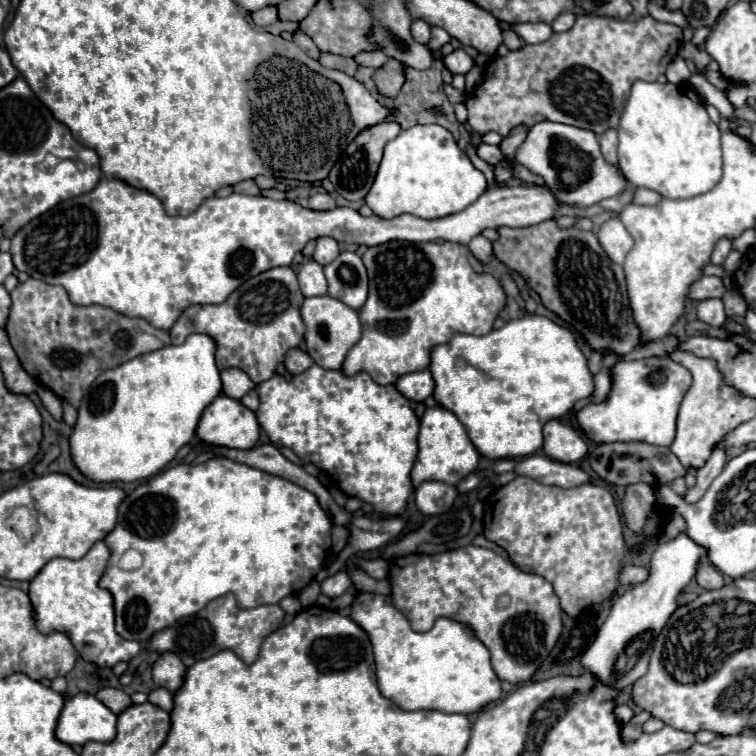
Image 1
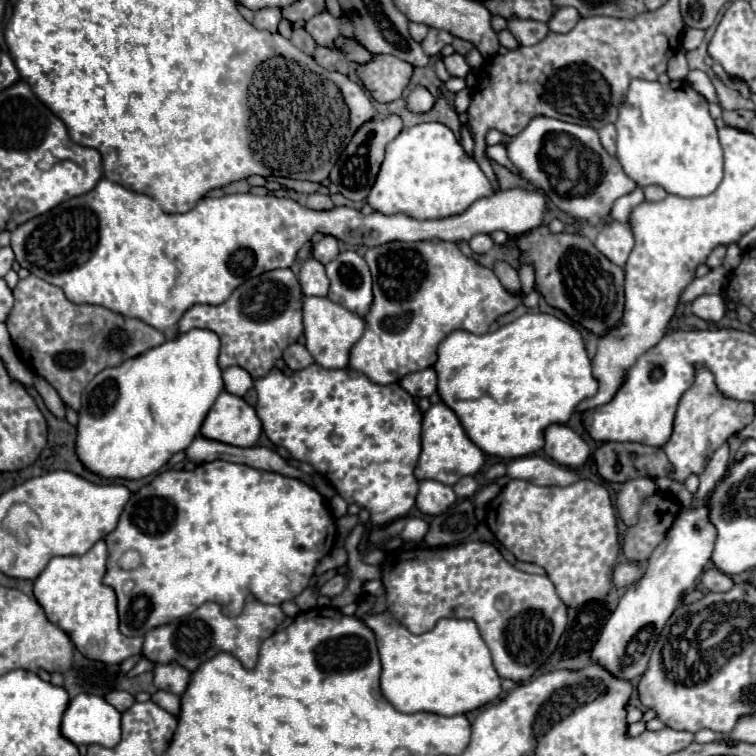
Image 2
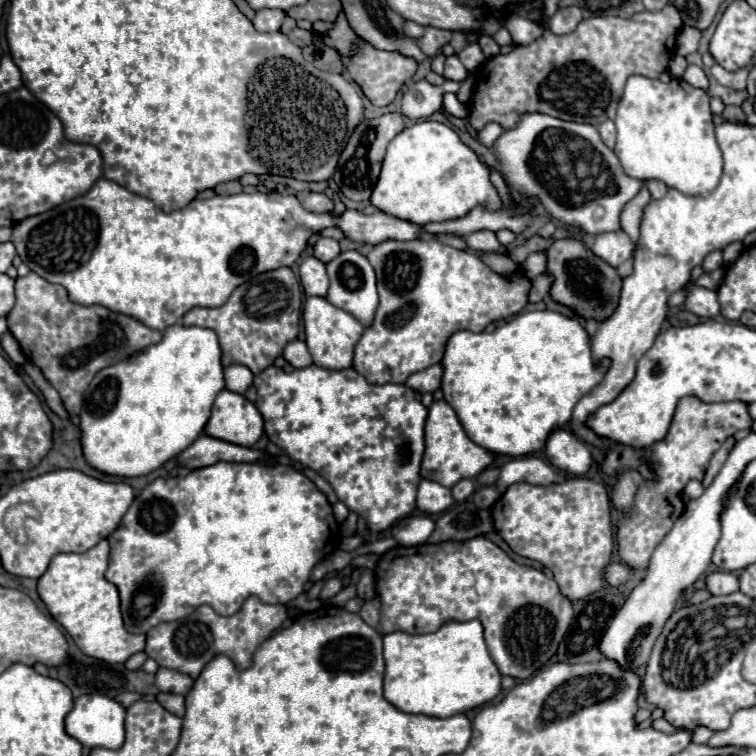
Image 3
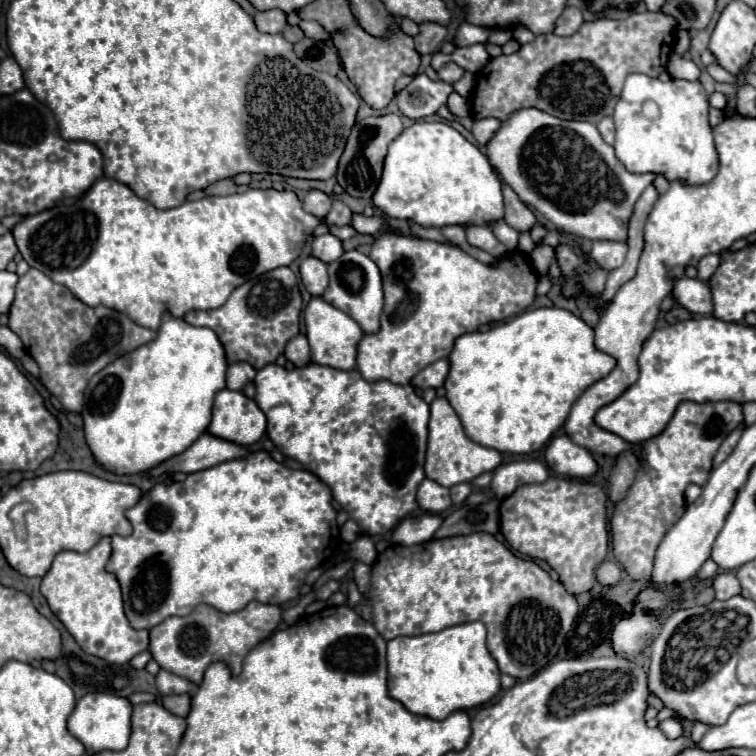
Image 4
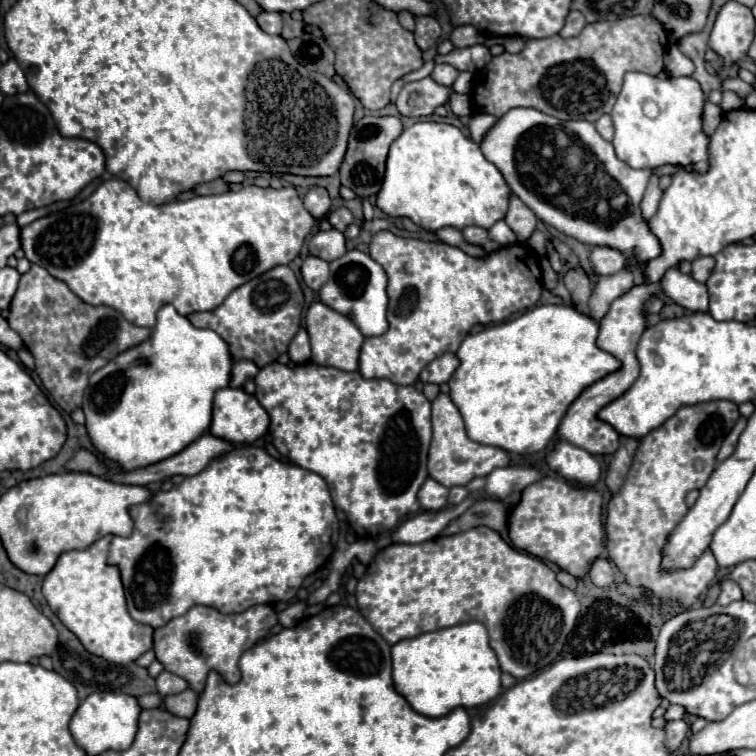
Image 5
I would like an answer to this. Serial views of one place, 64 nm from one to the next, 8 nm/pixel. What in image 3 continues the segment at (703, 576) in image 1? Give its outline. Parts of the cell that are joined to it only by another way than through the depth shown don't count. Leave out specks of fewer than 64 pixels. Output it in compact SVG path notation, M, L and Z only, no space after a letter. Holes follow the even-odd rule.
M710 572L706 578L706 588L714 596L728 596L736 592L740 586L738 586L738 578L732 572Z

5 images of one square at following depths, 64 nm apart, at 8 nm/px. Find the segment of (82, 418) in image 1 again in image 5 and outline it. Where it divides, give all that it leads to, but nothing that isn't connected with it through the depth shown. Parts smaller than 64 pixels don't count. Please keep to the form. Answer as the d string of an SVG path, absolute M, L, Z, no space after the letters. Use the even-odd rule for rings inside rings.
M164 304L156 316L156 326L152 328L152 334L148 340L144 340L142 344L138 346L132 346L124 352L120 352L114 360L110 360L106 366L102 366L100 370L96 370L92 376L90 376L90 384L84 392L84 402L82 402L82 410L86 414L86 428L88 428L88 434L90 434L90 440L94 444L94 448L98 452L102 452L106 458L114 460L116 464L120 464L124 470L136 470L136 468L142 468L142 466L150 466L150 464L156 464L168 456L174 456L176 452L184 450L190 442L194 442L196 438L200 438L202 434L208 432L210 428L210 420L212 420L212 400L214 400L214 394L220 390L220 388L226 388L230 384L230 378L232 378L232 356L230 356L230 348L228 348L228 342L216 334L214 330L208 330L208 328L196 328L190 324L190 320L182 314L176 312L176 308L172 304Z

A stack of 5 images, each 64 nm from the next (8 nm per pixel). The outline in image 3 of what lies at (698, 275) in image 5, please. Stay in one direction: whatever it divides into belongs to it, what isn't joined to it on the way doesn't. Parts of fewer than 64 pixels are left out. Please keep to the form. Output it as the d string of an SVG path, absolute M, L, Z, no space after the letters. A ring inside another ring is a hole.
M720 250L710 252L710 254L704 258L704 262L702 262L704 272L712 272L712 270L716 270L716 268L720 268L720 266L722 266L722 252L720 252Z

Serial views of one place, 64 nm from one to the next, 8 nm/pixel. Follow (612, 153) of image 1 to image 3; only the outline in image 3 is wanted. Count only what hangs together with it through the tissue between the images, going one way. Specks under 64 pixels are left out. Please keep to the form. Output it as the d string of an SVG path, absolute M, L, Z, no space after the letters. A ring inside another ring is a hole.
M606 120L598 126L598 132L604 140L604 144L608 144L610 148L614 148L614 140L616 140L616 128L614 128L614 122L612 120Z

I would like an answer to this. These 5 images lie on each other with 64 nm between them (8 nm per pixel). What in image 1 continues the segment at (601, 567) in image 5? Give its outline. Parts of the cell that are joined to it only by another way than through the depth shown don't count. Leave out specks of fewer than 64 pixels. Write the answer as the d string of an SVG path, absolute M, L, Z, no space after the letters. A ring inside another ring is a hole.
M626 564L622 570L620 570L620 584L622 586L634 586L634 584L640 584L648 578L648 570L642 568L642 566L634 566L634 564Z

